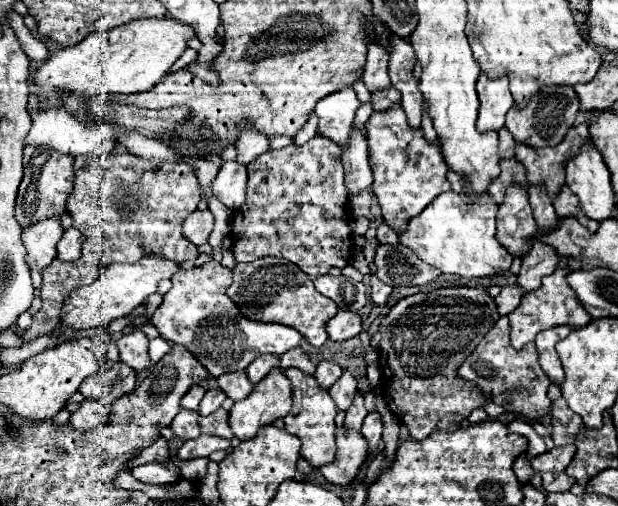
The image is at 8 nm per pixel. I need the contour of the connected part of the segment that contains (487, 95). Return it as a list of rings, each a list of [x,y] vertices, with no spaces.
[[[480,74],[478,82],[476,82],[476,90],[478,90],[478,98],[480,98],[478,124],[476,124],[478,132],[502,130],[506,112],[514,104],[510,90],[508,90],[508,80],[506,78],[490,80],[488,76]]]

